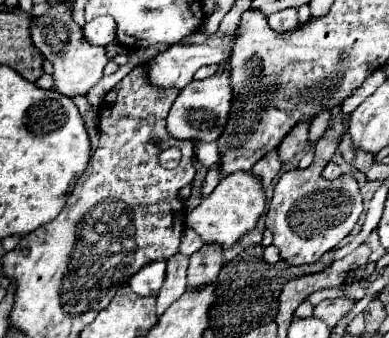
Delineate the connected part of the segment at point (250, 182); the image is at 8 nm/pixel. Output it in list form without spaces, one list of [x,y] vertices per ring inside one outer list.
[[[252,173],[228,175],[228,179],[222,179],[218,187],[206,199],[202,199],[202,203],[194,211],[186,215],[186,225],[200,235],[202,243],[206,245],[218,243],[222,249],[228,249],[242,235],[246,235],[256,227],[260,215],[264,213],[264,205],[266,205],[266,195],[262,191],[260,179],[256,179]]]

